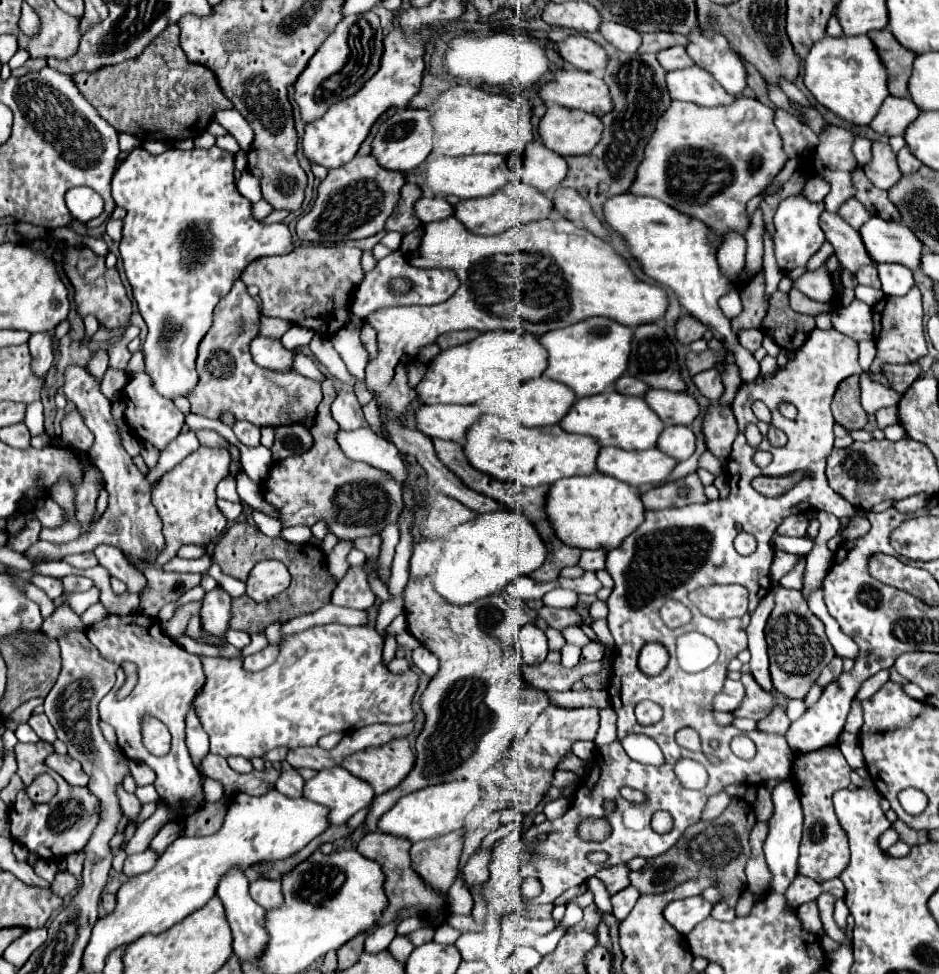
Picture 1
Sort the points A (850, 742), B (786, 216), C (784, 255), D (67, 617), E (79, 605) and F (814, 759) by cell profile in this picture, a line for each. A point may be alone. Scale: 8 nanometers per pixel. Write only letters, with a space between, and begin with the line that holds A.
A
B C
D
E
F

